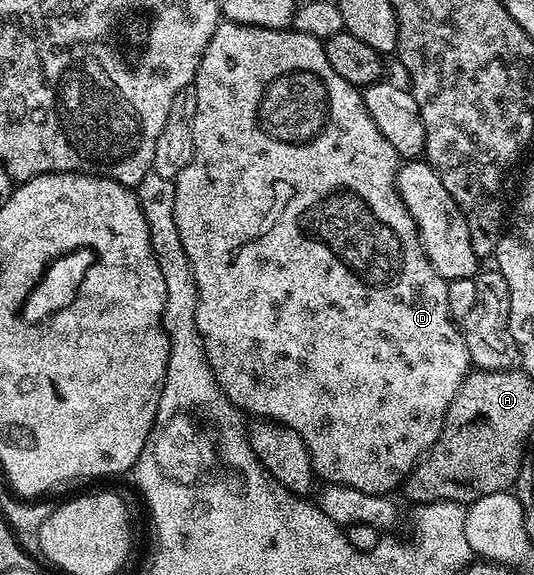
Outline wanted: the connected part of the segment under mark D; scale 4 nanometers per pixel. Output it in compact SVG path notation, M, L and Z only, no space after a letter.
M224 19L217 26L217 30L213 30L213 38L209 38L209 46L205 46L195 75L193 87L197 94L197 106L193 114L193 158L189 162L189 166L185 166L185 170L181 170L181 174L177 174L174 178L173 218L177 218L177 234L181 234L181 246L185 246L185 254L189 254L189 262L197 282L197 310L195 311L197 330L201 334L207 361L221 390L230 398L232 404L244 413L252 412L252 417L266 418L268 421L275 421L296 431L304 440L308 454L311 456L314 475L320 481L353 486L353 490L361 490L365 494L387 496L395 487L396 491L406 481L407 477L414 472L416 464L422 460L423 455L437 442L437 438L441 434L441 426L445 422L445 414L449 410L449 402L453 402L453 398L462 388L463 380L467 377L472 362L469 358L469 350L463 341L462 331L447 310L449 306L447 281L441 278L441 274L437 274L435 265L429 262L423 249L423 243L419 240L419 232L415 228L413 218L401 198L399 187L395 184L395 179L399 177L401 157L395 153L393 146L389 146L385 134L381 134L381 130L377 130L377 122L373 122L373 118L369 118L362 91L354 88L349 82L345 82L345 78L341 78L341 74L337 74L337 70L333 70L333 66L329 66L323 46L324 41L313 38L309 34L301 34L290 27L262 28Z

